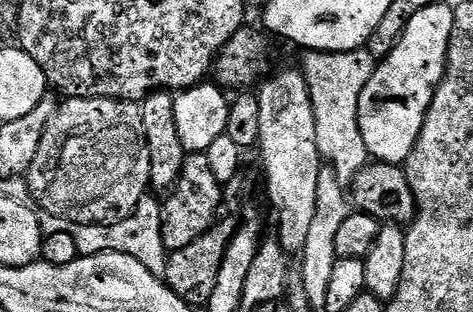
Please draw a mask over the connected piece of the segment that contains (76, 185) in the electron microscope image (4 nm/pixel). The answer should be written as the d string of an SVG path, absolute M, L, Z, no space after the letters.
M77 96L64 99L47 124L41 146L37 146L37 154L25 179L30 199L46 215L59 217L64 222L106 225L133 215L142 196L149 192L151 183L149 146L146 144L140 105L110 96Z

